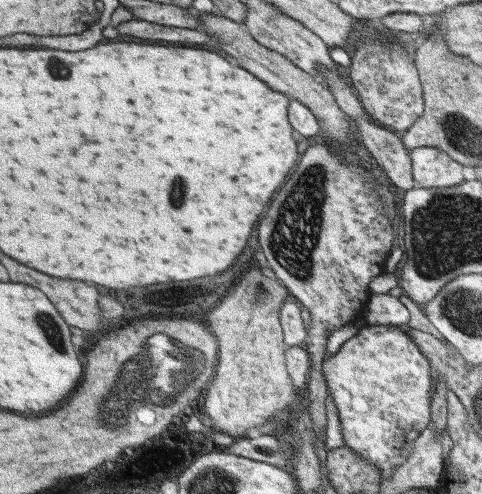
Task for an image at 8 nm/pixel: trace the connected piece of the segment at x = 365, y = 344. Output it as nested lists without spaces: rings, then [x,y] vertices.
[[[367,325],[345,340],[337,354],[326,355],[323,362],[328,390],[340,414],[344,446],[375,467],[382,478],[388,478],[402,462],[408,460],[414,440],[431,421],[430,364],[409,339],[405,327]]]

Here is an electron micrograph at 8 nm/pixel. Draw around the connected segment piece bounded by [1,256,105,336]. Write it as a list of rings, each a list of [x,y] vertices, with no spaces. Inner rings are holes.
[[[1,256],[1,262],[7,266],[11,280],[13,282],[25,282],[31,286],[37,286],[41,290],[45,290],[45,294],[49,294],[49,298],[53,298],[53,304],[61,310],[63,318],[82,331],[86,331],[89,336],[97,333],[103,333],[103,310],[99,314],[99,290],[95,286],[87,286],[85,282],[73,282],[73,280],[63,280],[63,278],[53,278],[49,274],[41,274],[29,266],[19,264],[17,260],[13,260],[11,256]]]

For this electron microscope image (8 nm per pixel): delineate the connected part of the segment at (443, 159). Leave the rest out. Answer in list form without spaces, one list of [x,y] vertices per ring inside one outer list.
[[[419,147],[408,151],[412,178],[426,189],[447,188],[463,182],[462,164],[437,147]]]

